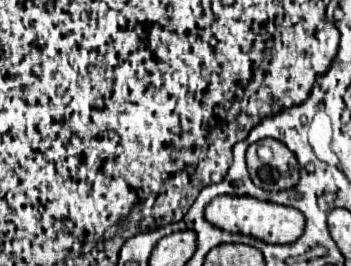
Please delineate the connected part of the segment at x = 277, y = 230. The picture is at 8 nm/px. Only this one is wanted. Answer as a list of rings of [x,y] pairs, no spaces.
[[[218,196],[206,206],[206,220],[226,232],[250,234],[268,244],[290,244],[302,236],[304,214],[292,206],[264,202],[252,196]]]

